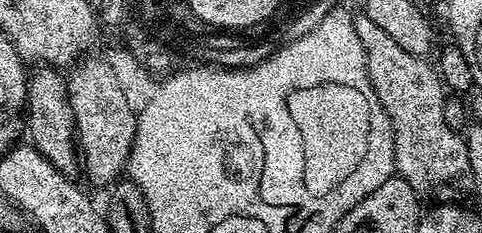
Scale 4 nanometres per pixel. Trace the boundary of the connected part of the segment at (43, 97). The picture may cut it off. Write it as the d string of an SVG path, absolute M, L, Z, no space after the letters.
M36 65L27 76L27 130L31 133L30 145L35 146L57 168L68 176L78 175L81 170L81 155L75 137L75 117L69 104L66 77L52 66Z

